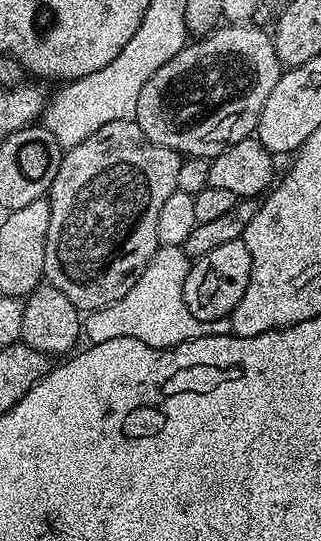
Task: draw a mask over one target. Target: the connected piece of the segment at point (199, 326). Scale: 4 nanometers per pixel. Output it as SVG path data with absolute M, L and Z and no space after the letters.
M162 246L154 252L150 264L138 276L134 288L126 292L109 306L93 310L83 319L82 330L89 343L133 338L142 344L159 350L168 350L195 338L205 338L211 334L232 334L232 323L228 320L203 322L186 308L184 285L188 275L190 259L183 246Z

